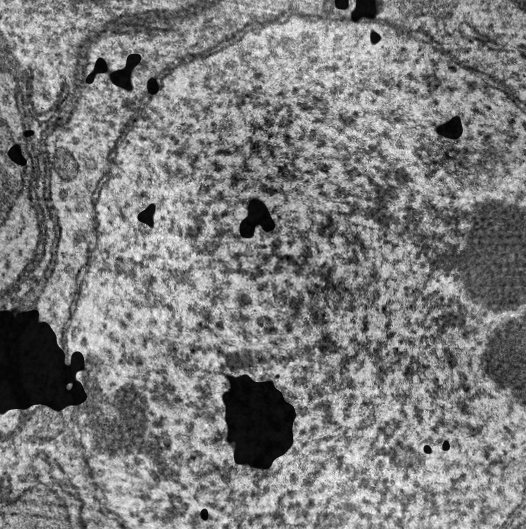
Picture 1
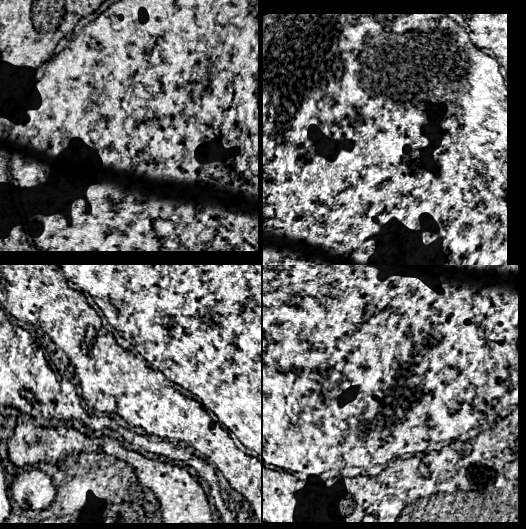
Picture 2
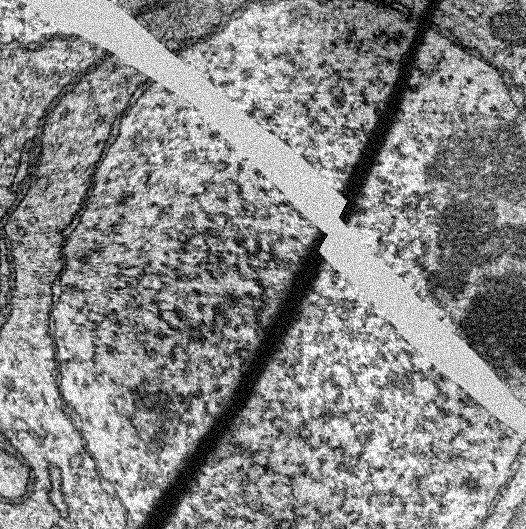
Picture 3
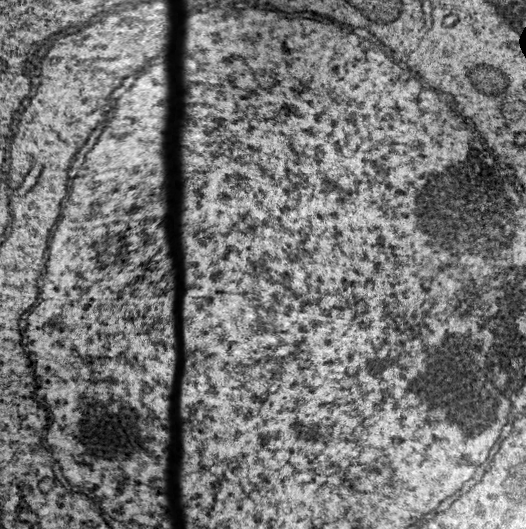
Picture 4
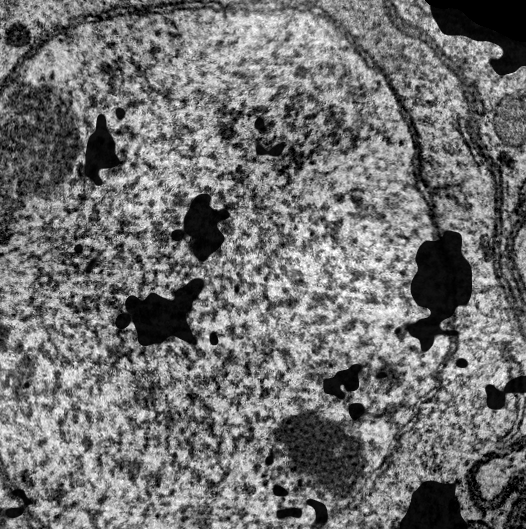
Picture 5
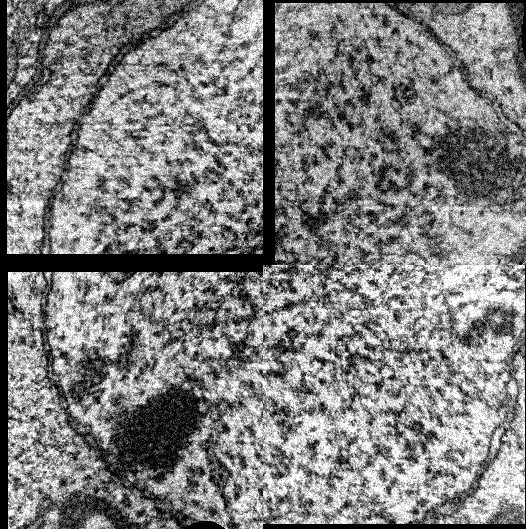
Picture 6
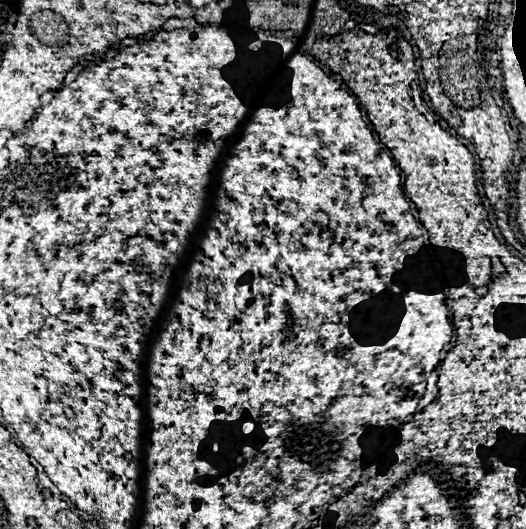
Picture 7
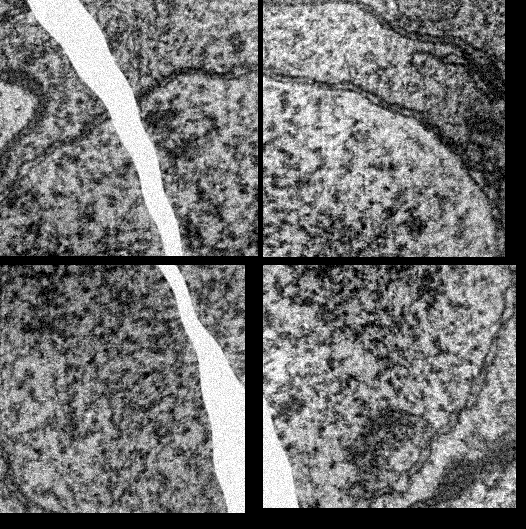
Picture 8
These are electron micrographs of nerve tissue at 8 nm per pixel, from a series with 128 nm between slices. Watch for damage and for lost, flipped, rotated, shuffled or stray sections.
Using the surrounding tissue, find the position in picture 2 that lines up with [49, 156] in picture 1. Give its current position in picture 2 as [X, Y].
[103, 410]

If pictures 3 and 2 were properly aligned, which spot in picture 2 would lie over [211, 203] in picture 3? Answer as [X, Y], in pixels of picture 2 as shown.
[168, 228]

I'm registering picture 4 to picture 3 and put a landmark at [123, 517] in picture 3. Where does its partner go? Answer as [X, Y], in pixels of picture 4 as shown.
[43, 443]

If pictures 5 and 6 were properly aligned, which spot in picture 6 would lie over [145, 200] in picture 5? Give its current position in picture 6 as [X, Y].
[358, 206]

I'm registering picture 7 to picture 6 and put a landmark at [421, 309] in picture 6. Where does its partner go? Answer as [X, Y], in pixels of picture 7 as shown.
[61, 348]

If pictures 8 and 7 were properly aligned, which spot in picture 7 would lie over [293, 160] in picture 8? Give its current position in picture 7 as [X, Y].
[326, 226]

